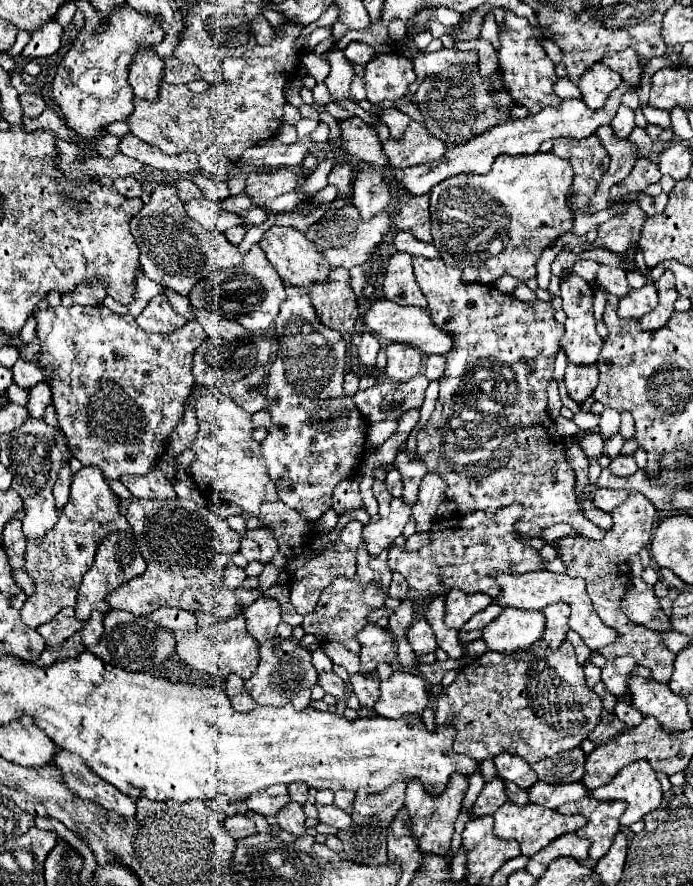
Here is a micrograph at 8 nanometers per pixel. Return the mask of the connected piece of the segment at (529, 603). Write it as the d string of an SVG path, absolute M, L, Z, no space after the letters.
M540 569L540 571L532 571L532 573L498 573L496 577L498 585L502 587L500 597L496 599L500 605L504 607L518 607L518 609L544 609L546 603L558 603L564 601L571 607L571 615L569 627L574 629L584 643L588 645L588 649L600 649L604 645L616 643L616 639L620 639L618 631L612 627L606 627L600 617L594 613L592 609L592 601L586 595L586 587L584 587L584 579L572 579L568 575L560 575L560 573L552 573L548 569Z

